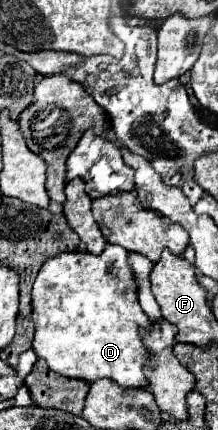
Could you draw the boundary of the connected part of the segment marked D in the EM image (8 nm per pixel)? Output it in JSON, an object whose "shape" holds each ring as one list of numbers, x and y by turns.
{"shape":[[108,244,98,256,90,252,68,252,48,258,40,268,32,288,32,322,36,326,32,348,38,358,48,362,50,370,86,382,110,378,124,388,144,388,148,384,142,374,148,352,138,334,138,328,148,324,148,316,138,304,136,282,126,262,126,254,124,248]]}

